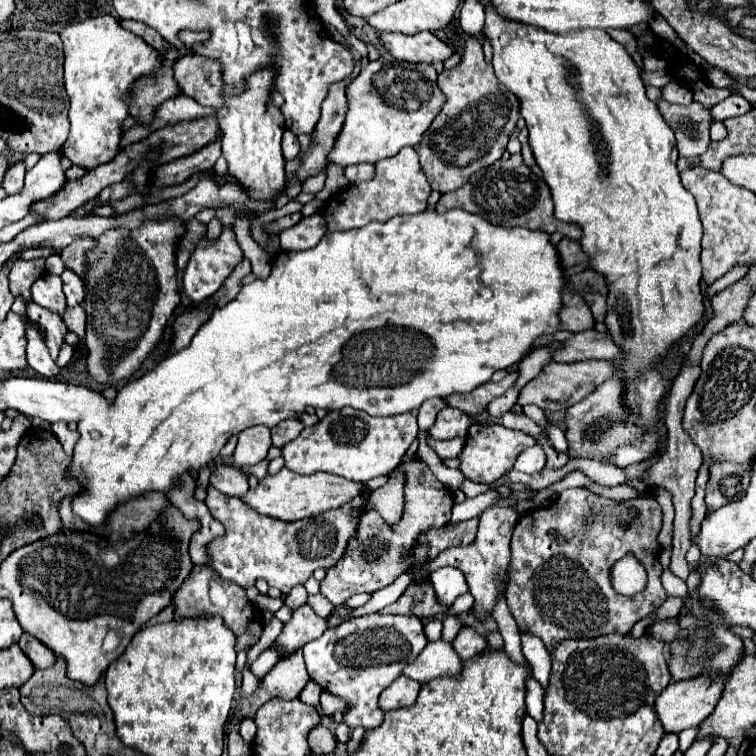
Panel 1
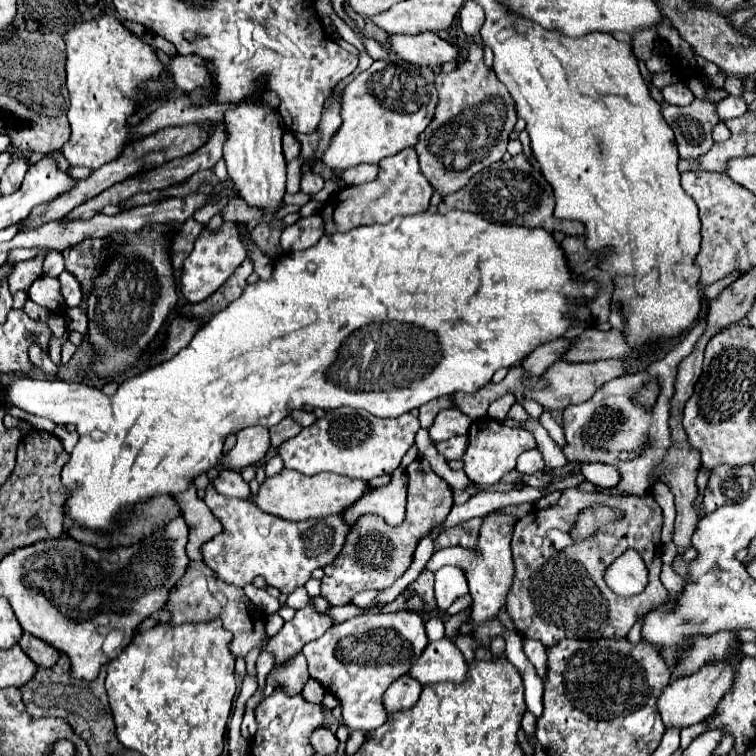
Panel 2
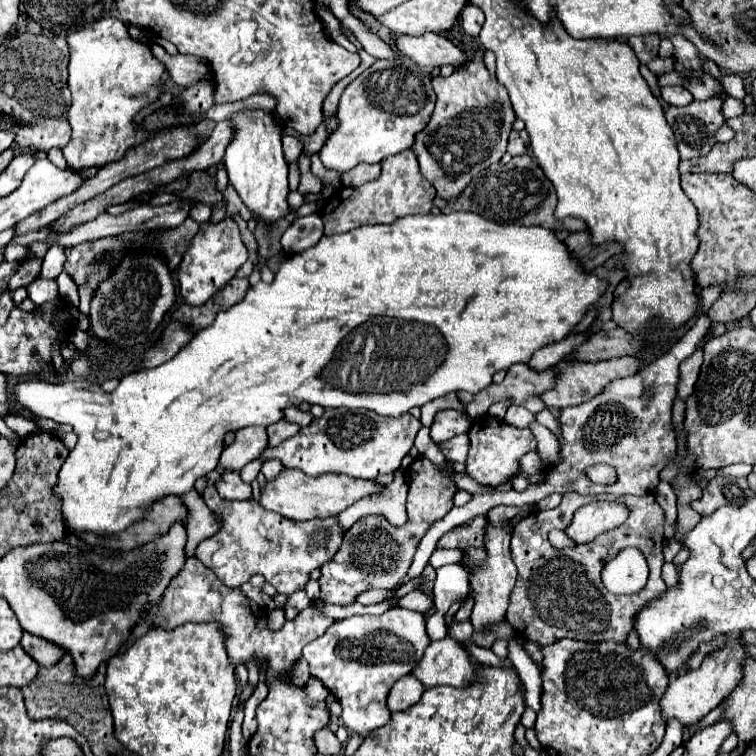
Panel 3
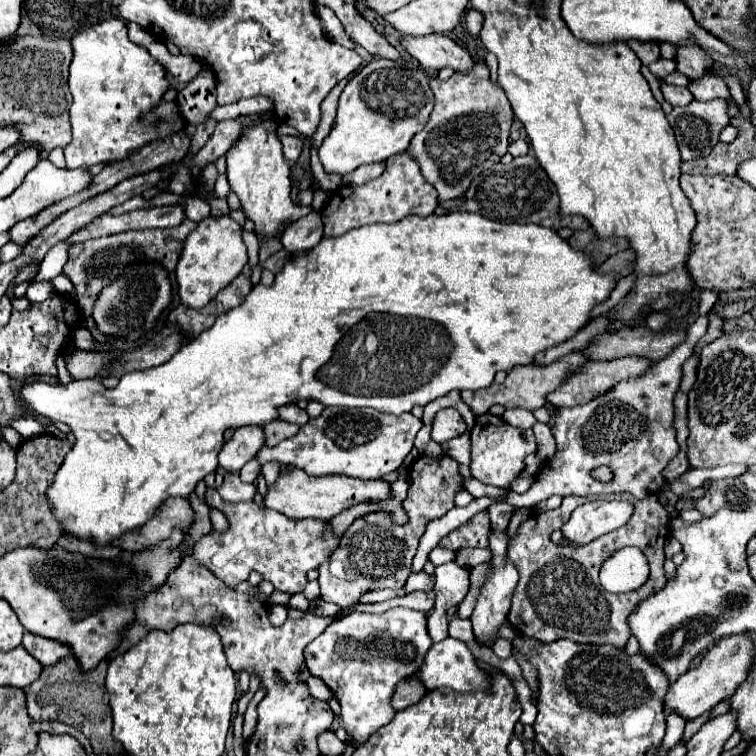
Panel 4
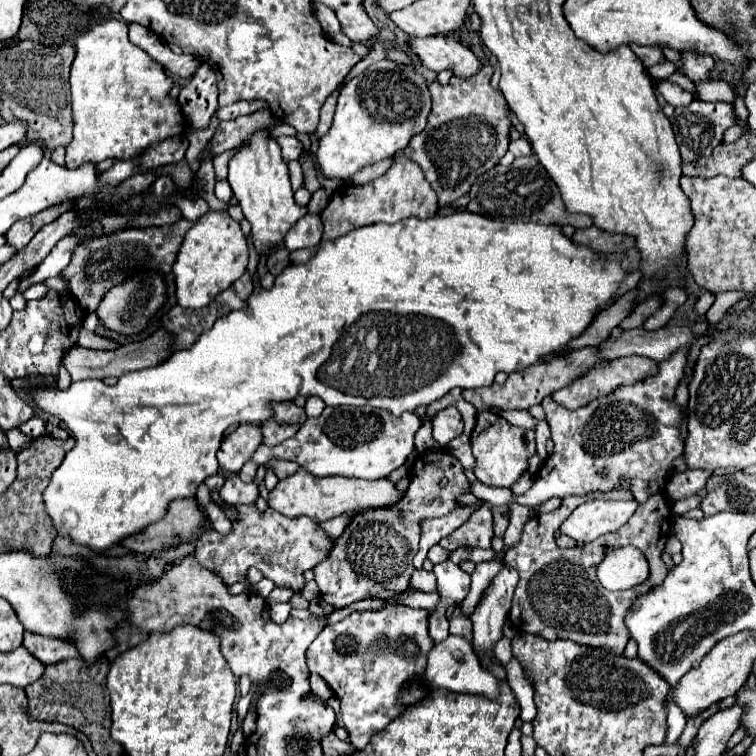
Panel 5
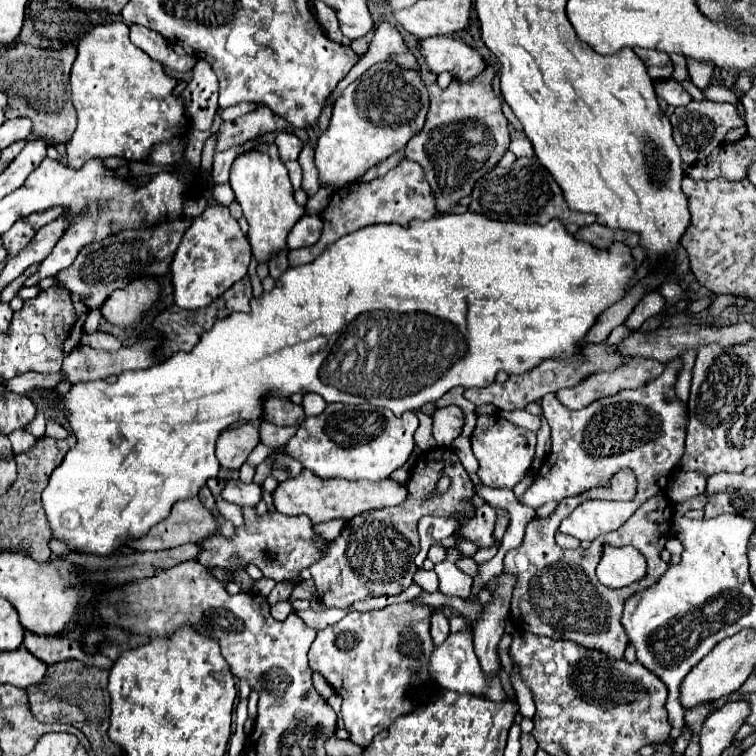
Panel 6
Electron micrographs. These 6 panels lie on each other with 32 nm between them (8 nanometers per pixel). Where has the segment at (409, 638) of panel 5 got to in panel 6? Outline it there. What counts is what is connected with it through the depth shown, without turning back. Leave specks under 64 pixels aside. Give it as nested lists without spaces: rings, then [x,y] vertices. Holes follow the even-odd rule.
[[[390,604],[382,610],[370,610],[370,612],[350,612],[346,618],[342,618],[338,624],[328,626],[318,632],[316,640],[310,646],[308,652],[308,664],[314,672],[320,672],[328,684],[334,688],[338,696],[342,696],[342,720],[346,730],[350,732],[350,740],[358,746],[368,746],[376,732],[382,732],[388,728],[398,716],[408,714],[412,708],[416,708],[420,702],[426,702],[434,692],[436,686],[428,676],[428,658],[434,650],[432,638],[430,638],[430,606],[412,606],[412,604]],[[408,692],[422,692],[418,702],[406,700]]]

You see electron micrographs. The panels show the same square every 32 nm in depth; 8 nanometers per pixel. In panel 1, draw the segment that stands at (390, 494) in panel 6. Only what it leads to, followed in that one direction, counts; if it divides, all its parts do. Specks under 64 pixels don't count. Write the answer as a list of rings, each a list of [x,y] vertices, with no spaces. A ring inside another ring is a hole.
[[[282,468],[274,476],[266,474],[266,478],[260,480],[256,488],[250,488],[250,492],[240,496],[240,500],[248,508],[254,508],[258,514],[278,518],[284,522],[292,522],[292,520],[302,520],[306,516],[316,516],[316,514],[326,512],[326,510],[340,508],[346,502],[350,502],[354,496],[358,496],[362,490],[364,490],[362,484],[350,482],[350,480],[334,476],[334,474],[320,472],[320,474],[302,476],[296,472],[290,472],[288,468]]]

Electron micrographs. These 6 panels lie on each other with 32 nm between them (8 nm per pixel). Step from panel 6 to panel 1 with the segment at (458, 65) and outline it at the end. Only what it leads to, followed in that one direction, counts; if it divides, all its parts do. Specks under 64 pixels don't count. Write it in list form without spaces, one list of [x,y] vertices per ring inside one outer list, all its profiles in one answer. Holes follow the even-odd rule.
[[[382,32],[378,40],[388,54],[392,54],[396,60],[406,62],[436,64],[444,62],[454,52],[450,46],[440,42],[432,32],[418,32],[412,36]]]

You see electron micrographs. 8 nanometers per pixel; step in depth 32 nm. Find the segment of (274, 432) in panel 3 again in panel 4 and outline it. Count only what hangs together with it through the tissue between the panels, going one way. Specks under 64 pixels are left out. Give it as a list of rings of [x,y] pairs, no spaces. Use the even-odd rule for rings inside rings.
[[[274,420],[274,422],[270,422],[270,424],[264,426],[264,432],[266,432],[266,444],[268,444],[268,446],[276,446],[276,444],[280,444],[282,440],[294,436],[298,430],[300,430],[298,424]]]

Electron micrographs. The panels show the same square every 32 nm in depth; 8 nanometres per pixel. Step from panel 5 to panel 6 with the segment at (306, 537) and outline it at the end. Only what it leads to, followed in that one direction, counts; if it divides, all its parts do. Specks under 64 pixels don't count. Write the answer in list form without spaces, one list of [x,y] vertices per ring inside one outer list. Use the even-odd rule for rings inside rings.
[[[242,508],[244,526],[236,528],[232,538],[224,538],[220,534],[212,534],[200,540],[200,556],[198,562],[204,568],[220,568],[226,570],[230,580],[234,580],[234,572],[238,568],[246,568],[250,564],[258,566],[266,578],[274,582],[292,582],[294,586],[302,582],[300,572],[310,568],[320,556],[324,556],[328,542],[314,530],[314,524],[308,516],[284,516],[280,512],[266,512],[262,516],[256,514],[256,508]]]

